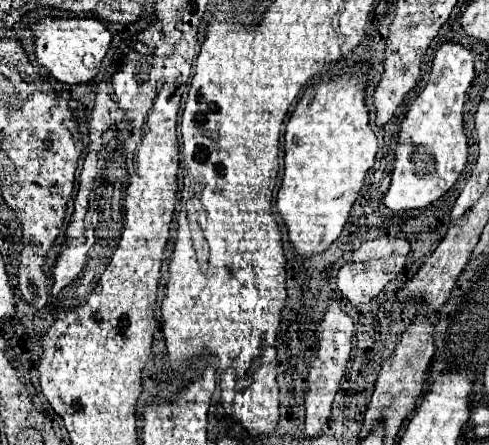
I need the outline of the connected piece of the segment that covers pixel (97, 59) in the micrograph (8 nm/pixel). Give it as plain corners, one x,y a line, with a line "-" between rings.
43,17
33,25
35,35
35,55
39,63
49,69
49,73
67,85
81,85
91,81
101,67
103,57
111,47
111,33
99,19
55,19

